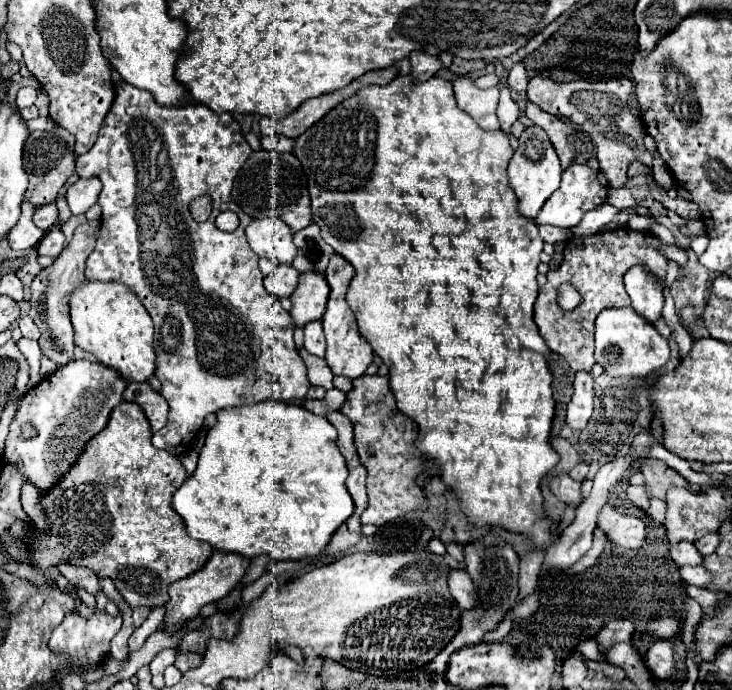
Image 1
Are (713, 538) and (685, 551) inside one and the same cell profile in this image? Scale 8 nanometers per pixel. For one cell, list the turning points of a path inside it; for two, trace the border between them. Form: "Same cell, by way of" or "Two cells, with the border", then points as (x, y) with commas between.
Two cells, with the border (693, 542), (696, 545), (696, 548), (698, 548), (698, 550), (700, 551), (700, 554), (702, 554), (702, 556), (704, 557)

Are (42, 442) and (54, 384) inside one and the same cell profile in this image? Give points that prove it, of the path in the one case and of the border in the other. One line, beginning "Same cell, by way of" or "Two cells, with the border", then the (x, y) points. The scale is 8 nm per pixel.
Same cell, by way of (43, 413)

